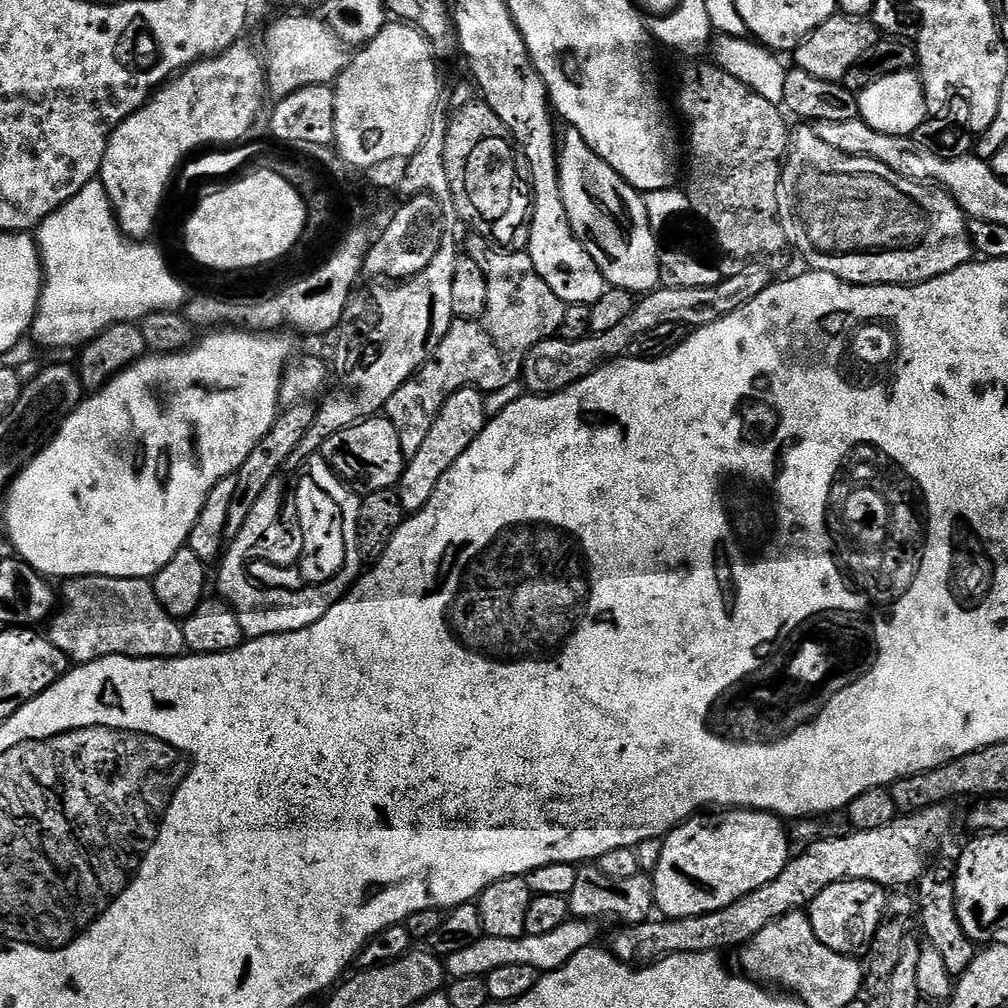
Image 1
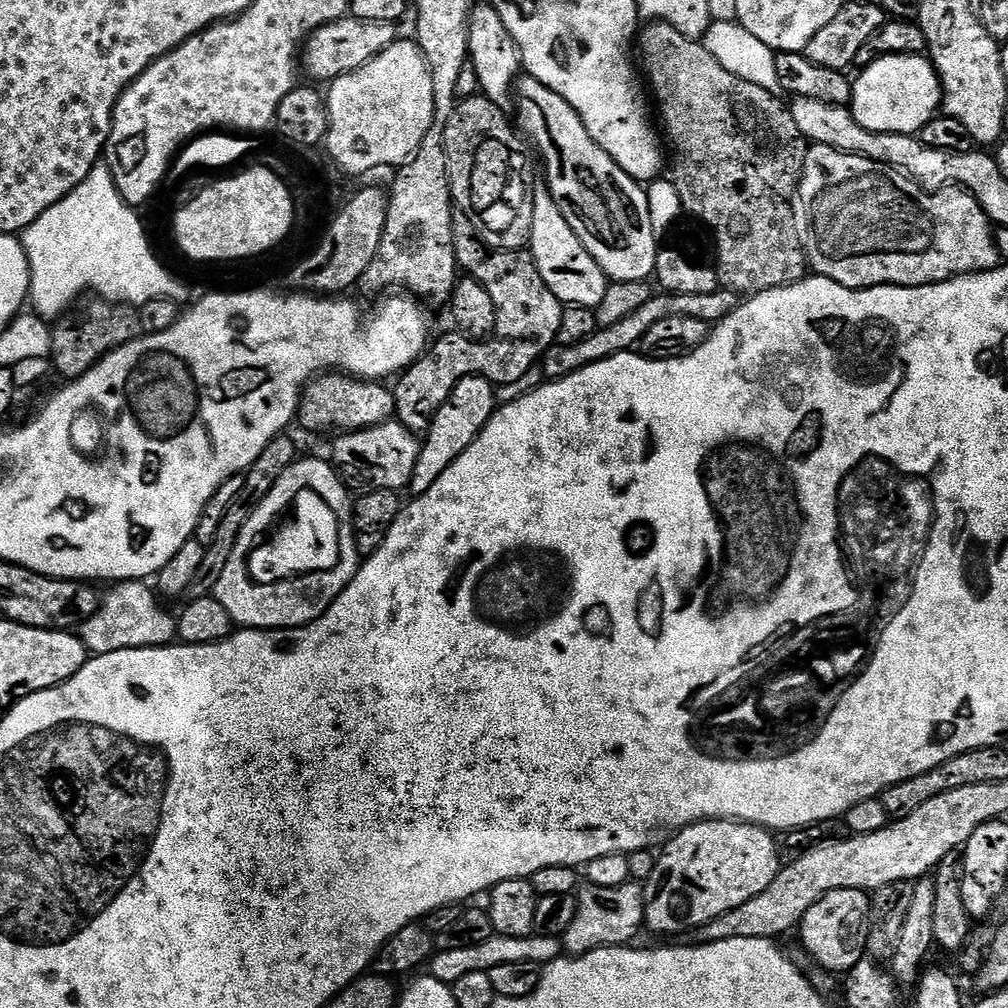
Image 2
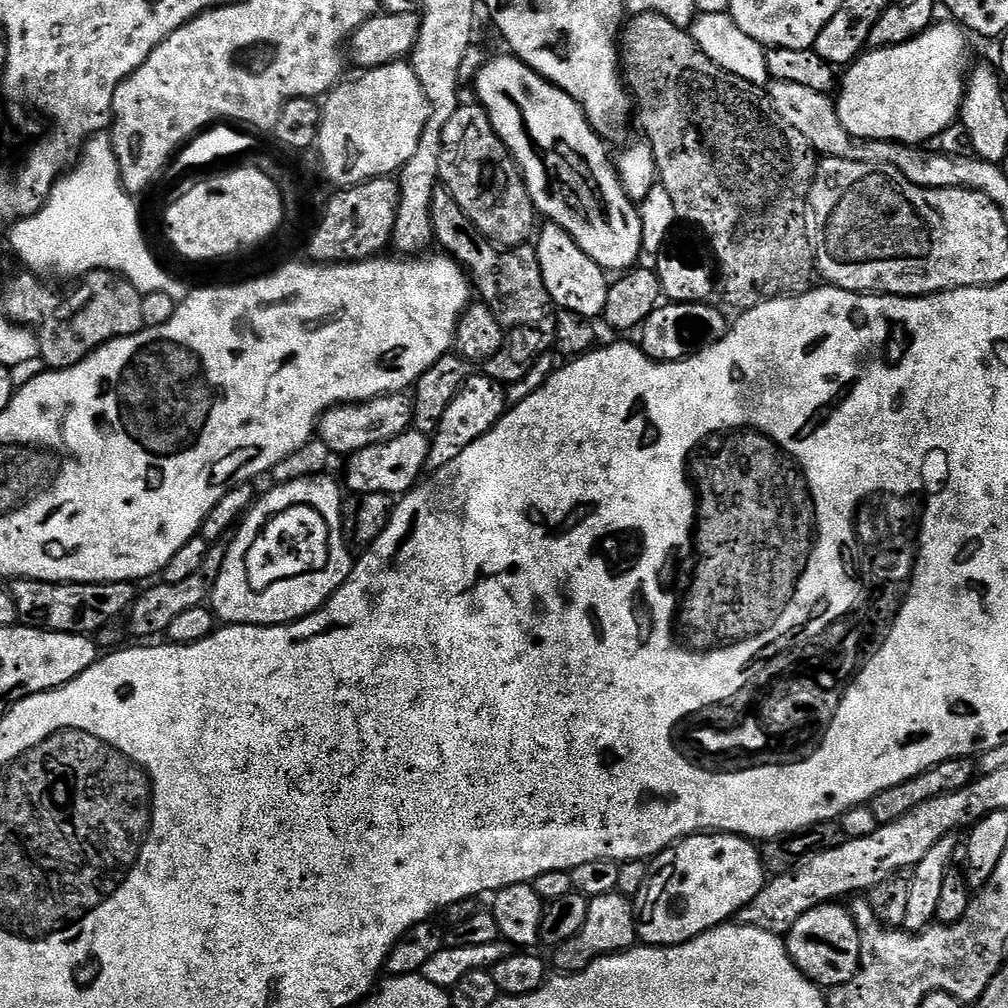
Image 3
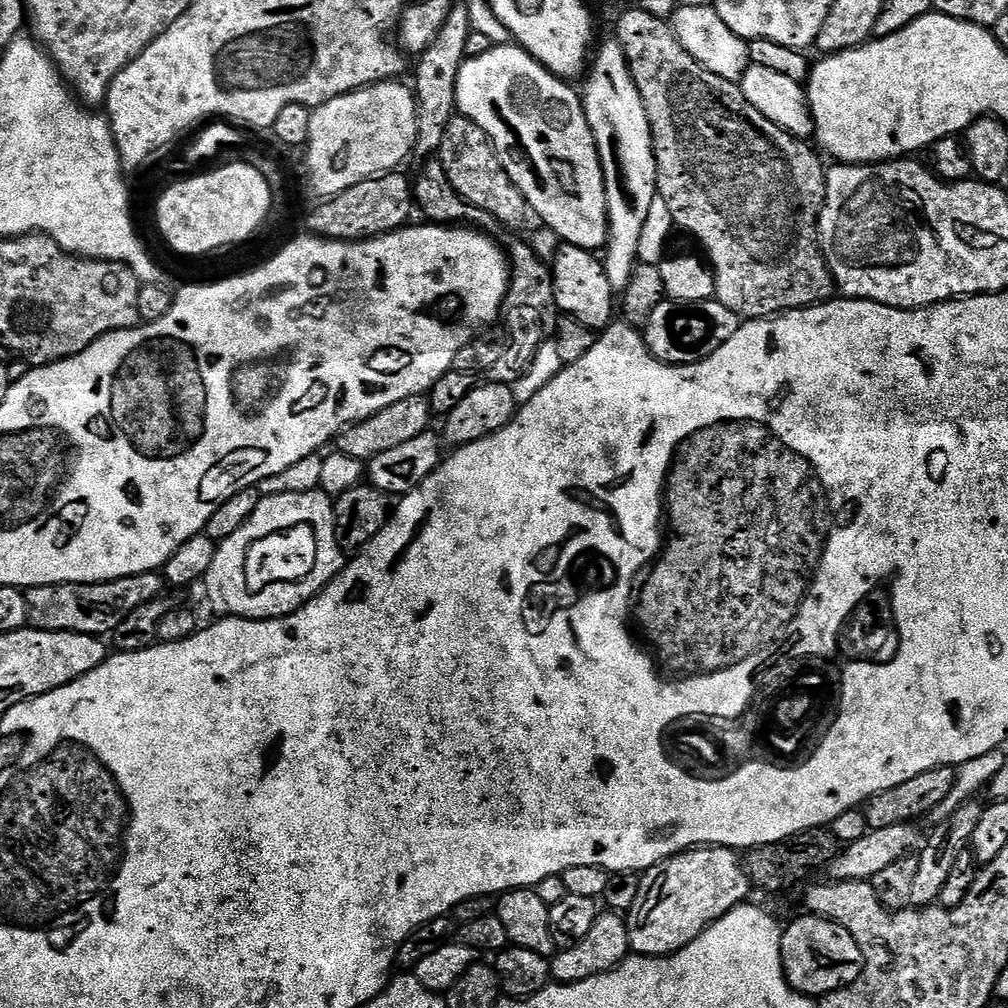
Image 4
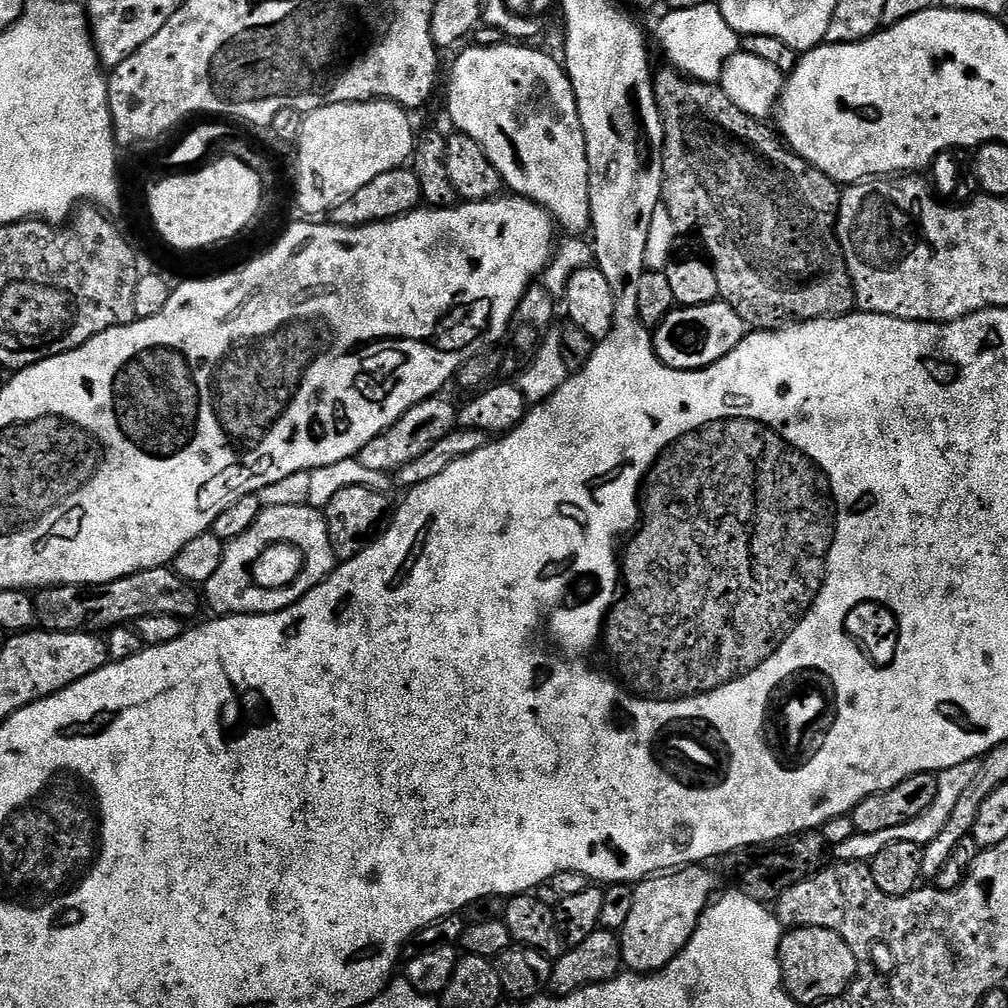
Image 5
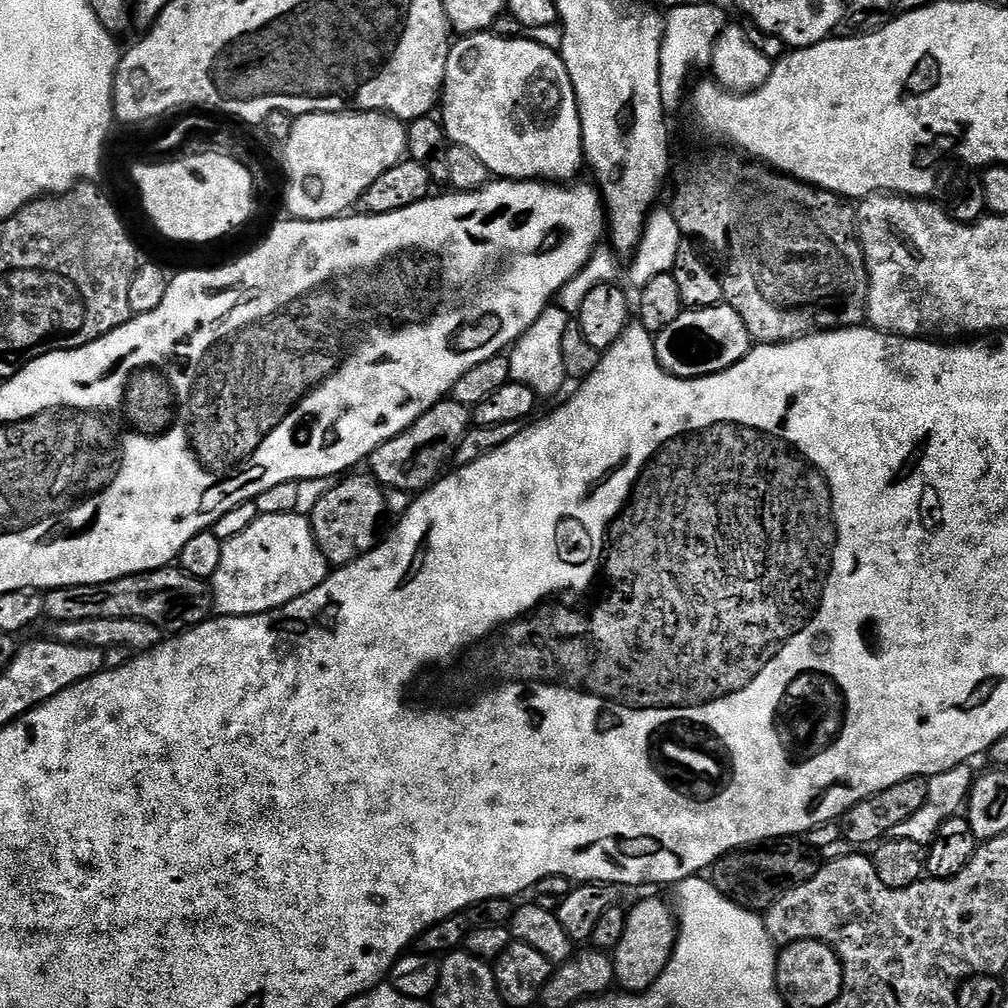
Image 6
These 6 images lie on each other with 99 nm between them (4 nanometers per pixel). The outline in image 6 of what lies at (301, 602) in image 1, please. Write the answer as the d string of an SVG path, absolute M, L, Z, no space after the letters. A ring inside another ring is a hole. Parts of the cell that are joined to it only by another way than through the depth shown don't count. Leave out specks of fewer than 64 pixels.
M295 511L269 516L257 515L256 521L242 534L224 541L222 562L218 562L218 570L210 581L212 602L215 611L221 616L253 616L273 612L275 608L286 606L286 602L294 602L294 598L302 598L302 594L314 590L314 586L328 577L329 571L328 559L322 554L322 550L318 550L309 517L300 516ZM284 530L290 532L290 544L284 536Z

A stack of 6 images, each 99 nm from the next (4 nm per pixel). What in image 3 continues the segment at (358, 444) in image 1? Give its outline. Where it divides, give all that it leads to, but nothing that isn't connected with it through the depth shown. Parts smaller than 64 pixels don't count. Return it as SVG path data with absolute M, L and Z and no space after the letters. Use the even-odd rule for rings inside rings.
M409 430L390 442L382 442L378 446L366 446L366 450L358 450L353 456L347 457L345 463L348 465L344 468L342 480L347 491L352 494L387 492L393 498L411 492L417 484L421 483L428 468L429 443L429 437L425 433Z

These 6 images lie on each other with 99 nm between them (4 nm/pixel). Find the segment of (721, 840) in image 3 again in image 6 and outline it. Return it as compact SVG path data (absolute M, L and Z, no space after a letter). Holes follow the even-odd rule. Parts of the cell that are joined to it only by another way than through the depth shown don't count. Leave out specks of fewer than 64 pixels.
M648 896L640 900L626 912L626 930L622 934L622 942L614 949L612 965L616 971L615 983L621 984L628 994L645 992L659 978L662 970L666 970L668 960L676 948L678 935L678 916L668 909L664 900L656 896Z

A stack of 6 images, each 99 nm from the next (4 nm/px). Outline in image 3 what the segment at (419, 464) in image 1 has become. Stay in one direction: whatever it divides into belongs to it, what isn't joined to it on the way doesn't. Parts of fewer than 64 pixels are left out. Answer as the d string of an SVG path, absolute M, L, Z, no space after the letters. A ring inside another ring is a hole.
M483 374L469 375L460 388L460 393L446 406L446 414L442 414L442 422L438 422L435 432L431 433L428 446L428 468L435 470L442 466L450 466L466 446L478 442L482 434L494 428L499 420L504 417L509 407L505 385L495 380L493 376Z

